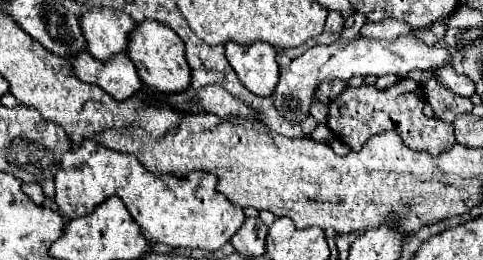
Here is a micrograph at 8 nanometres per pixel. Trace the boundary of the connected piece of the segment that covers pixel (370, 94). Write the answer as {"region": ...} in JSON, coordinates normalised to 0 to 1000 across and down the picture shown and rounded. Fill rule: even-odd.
{"region":[[[832,304],[803,342],[778,342],[758,323],[745,335],[720,331],[679,404],[679,488],[729,581],[741,581],[770,519],[795,512],[799,496],[824,496],[841,558],[865,581],[882,573],[886,588],[915,588],[932,573],[944,550],[938,477],[921,473],[903,446],[886,454],[874,435],[874,412],[874,342],[849,304]]]}

